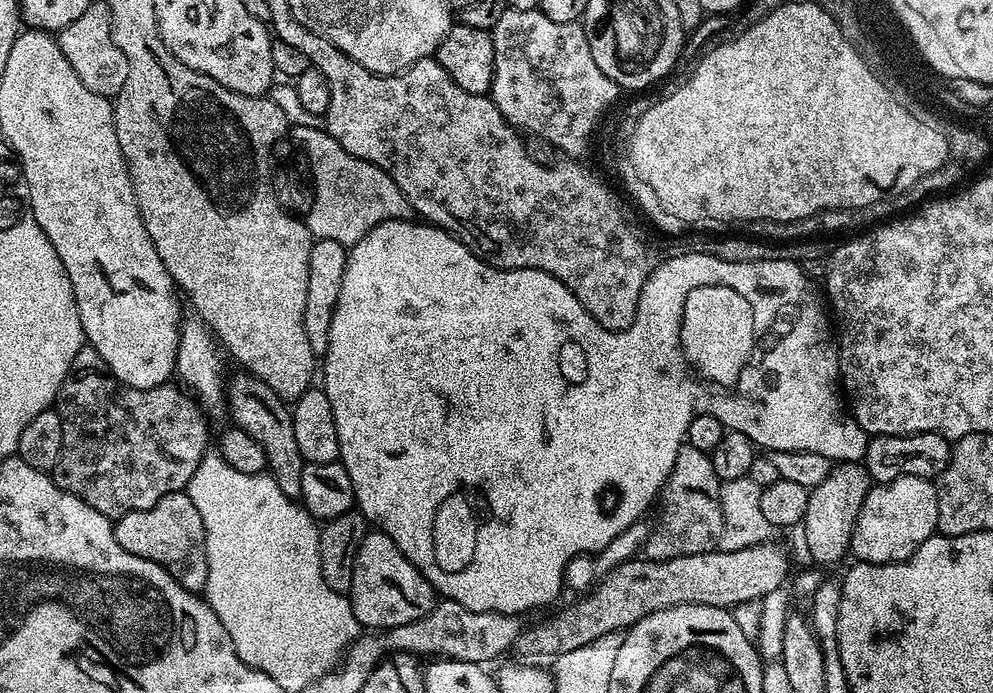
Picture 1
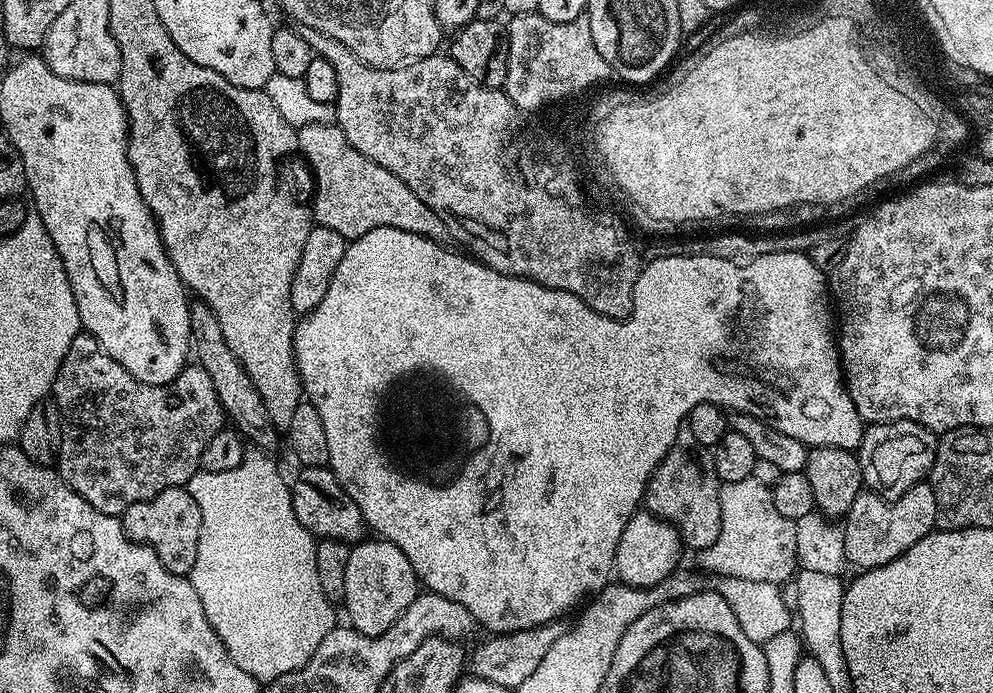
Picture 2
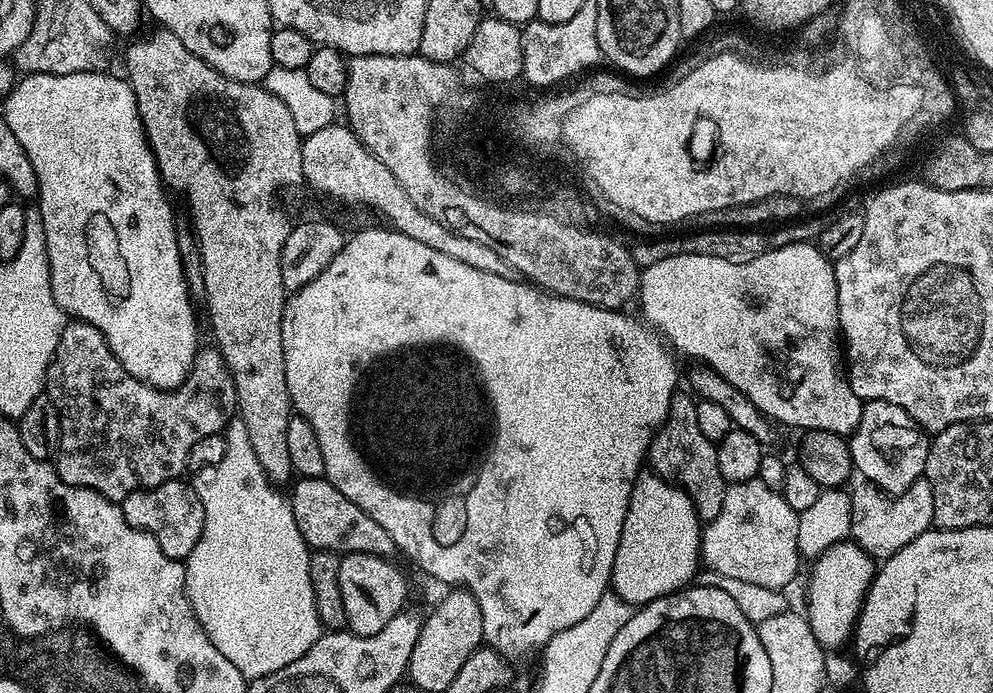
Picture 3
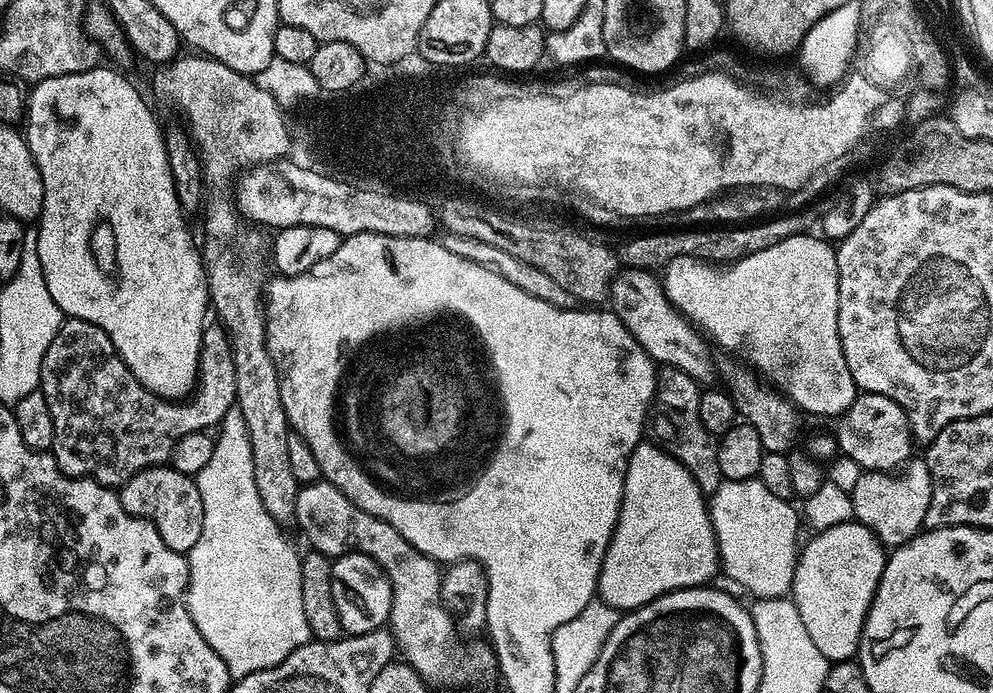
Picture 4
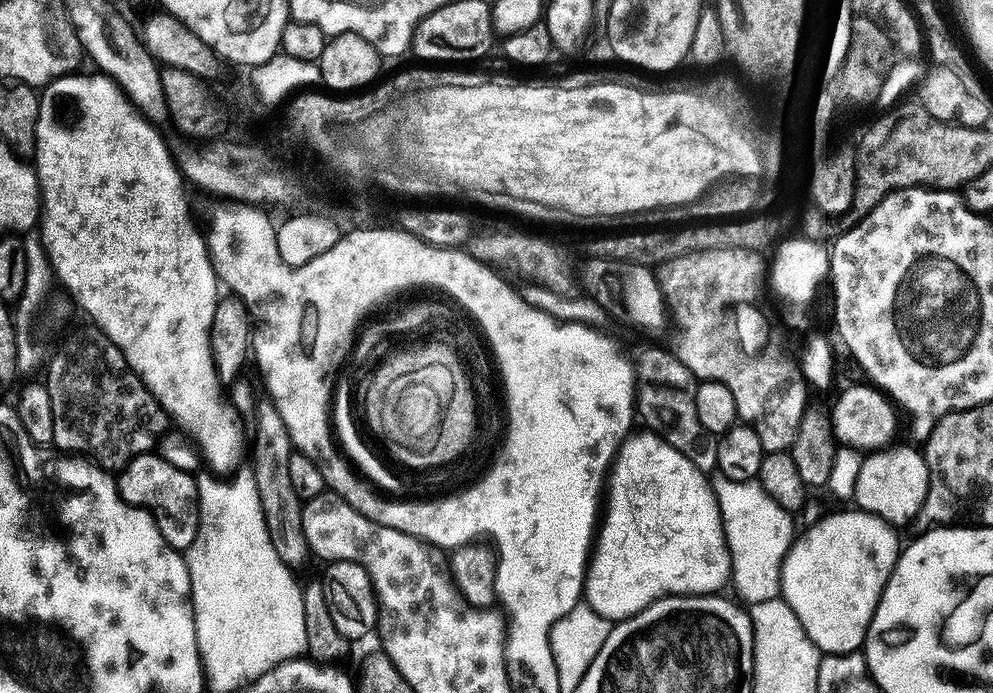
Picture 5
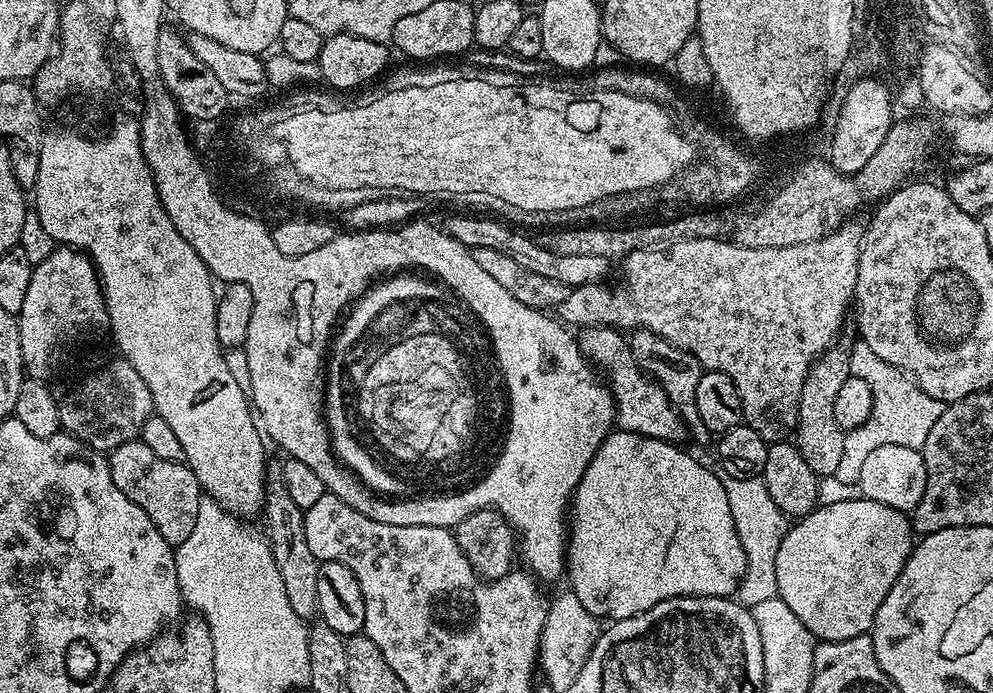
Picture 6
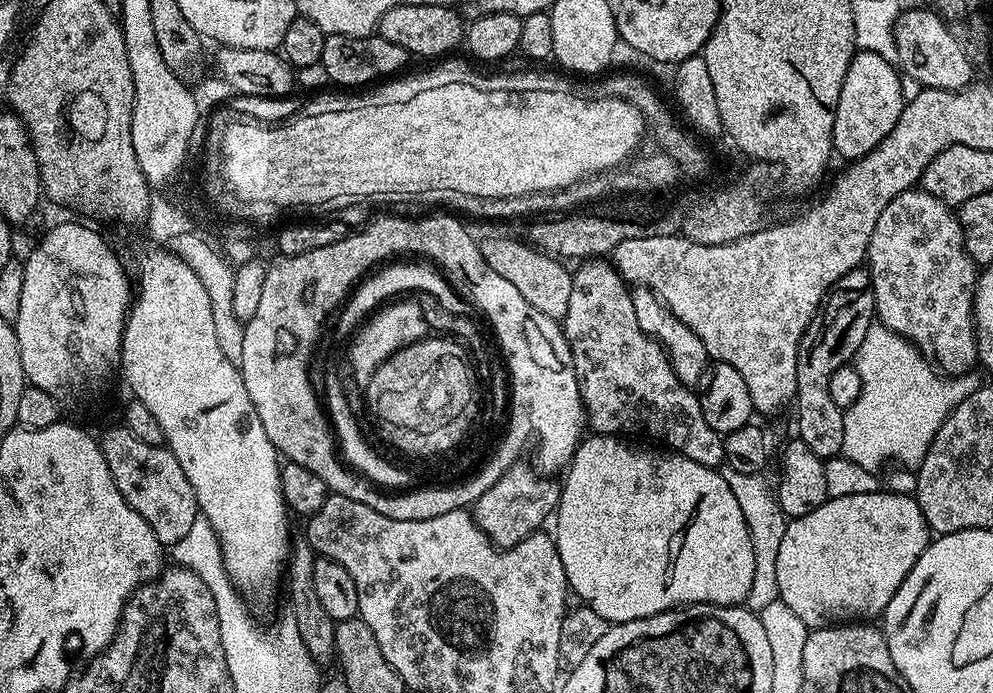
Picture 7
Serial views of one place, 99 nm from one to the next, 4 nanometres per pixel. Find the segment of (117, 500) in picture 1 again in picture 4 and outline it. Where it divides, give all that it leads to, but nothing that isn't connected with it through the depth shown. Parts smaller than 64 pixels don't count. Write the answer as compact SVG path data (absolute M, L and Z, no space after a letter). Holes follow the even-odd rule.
M68 318L61 324L58 334L54 334L54 342L50 342L42 358L38 391L46 398L46 406L50 406L50 418L54 418L54 442L50 452L56 458L56 465L67 476L96 480L116 490L142 470L167 465L182 438L195 432L208 432L212 427L215 429L221 423L219 420L228 411L233 411L236 383L232 337L219 322L209 323L205 327L200 343L200 370L194 395L177 402L154 395L147 386L138 382L138 378L134 378L124 359L117 354L106 330L94 326L94 322Z

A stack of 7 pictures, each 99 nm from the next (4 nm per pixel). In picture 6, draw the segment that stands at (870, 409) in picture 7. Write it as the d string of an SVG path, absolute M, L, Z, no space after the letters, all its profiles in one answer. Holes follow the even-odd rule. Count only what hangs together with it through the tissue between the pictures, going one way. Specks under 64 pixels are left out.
M856 342L853 346L852 356L850 355L850 372L851 375L862 378L868 383L872 391L870 418L866 418L862 426L845 431L842 463L839 464L835 474L838 478L842 478L842 482L855 484L859 478L862 462L878 446L892 443L894 446L923 449L926 434L930 434L930 430L934 430L934 422L938 422L942 404L941 401L926 395L911 376L882 362L882 358L878 358L866 343Z

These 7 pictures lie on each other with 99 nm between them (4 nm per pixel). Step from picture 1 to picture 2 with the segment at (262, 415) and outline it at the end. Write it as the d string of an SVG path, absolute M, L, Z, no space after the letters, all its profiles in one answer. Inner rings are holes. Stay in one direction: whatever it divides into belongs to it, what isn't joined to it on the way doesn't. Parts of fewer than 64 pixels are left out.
M199 299L189 303L188 313L192 332L192 350L196 362L203 366L206 374L210 374L210 382L214 382L214 390L218 390L218 402L224 407L225 417L248 440L252 439L251 443L255 447L272 450L272 447L282 440L281 433L273 426L270 414L266 414L266 406L262 402L262 394L258 394L258 386L254 386L250 374L246 374L237 356L226 344L218 318L214 316L208 304Z

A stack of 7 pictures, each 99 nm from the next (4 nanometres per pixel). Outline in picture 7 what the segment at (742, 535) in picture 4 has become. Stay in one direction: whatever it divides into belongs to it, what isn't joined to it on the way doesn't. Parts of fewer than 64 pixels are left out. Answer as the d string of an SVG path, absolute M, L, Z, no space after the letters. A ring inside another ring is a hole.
M721 464L720 477L730 486L734 498L738 498L738 507L742 510L742 518L748 527L750 542L754 546L754 582L750 582L746 607L749 612L759 614L770 602L780 599L778 590L778 546L782 546L782 534L788 528L788 520L780 503L776 501L776 494L769 484L767 475L755 472L742 474L742 470L734 470L728 464Z

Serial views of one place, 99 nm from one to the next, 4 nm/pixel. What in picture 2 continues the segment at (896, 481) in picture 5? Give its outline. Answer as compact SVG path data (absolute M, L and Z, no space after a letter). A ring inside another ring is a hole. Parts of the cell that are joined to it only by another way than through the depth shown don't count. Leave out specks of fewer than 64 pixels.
M921 482L894 501L884 500L871 490L858 493L844 515L842 527L847 561L868 571L900 557L915 542L935 529L937 499L929 483Z

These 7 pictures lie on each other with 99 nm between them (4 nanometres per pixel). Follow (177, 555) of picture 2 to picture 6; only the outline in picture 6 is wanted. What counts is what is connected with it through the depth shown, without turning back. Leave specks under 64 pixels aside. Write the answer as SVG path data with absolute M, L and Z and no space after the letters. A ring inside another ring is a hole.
M134 439L118 446L107 457L108 469L112 475L114 486L154 522L158 534L166 538L170 545L178 545L190 538L194 531L194 522L198 522L198 502L202 489L198 478L184 462L166 462L166 458L158 458L158 454L150 451L140 439Z

